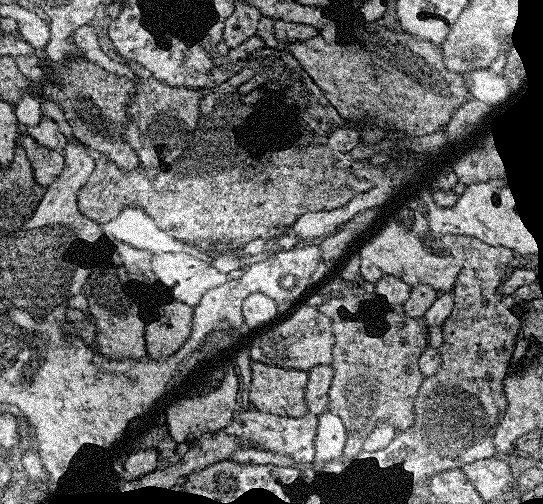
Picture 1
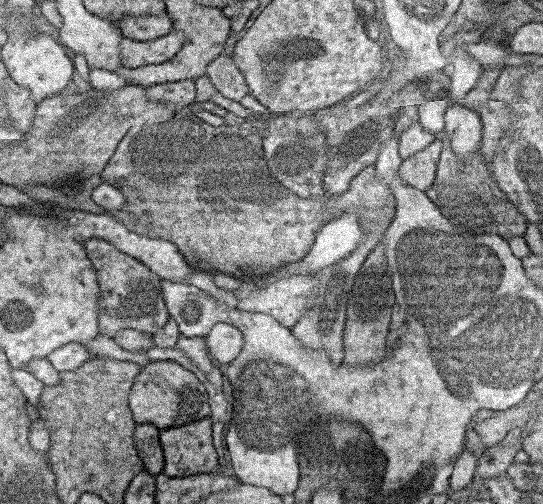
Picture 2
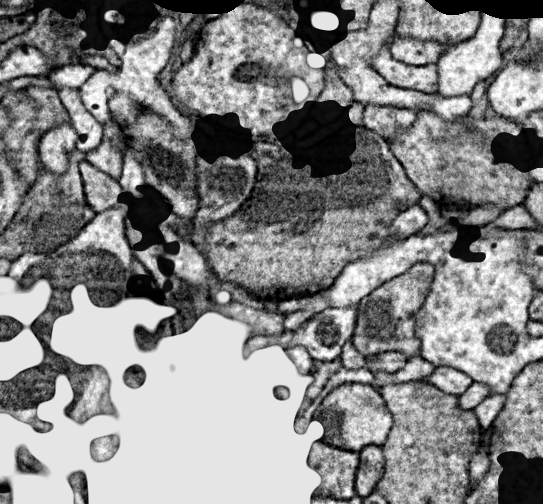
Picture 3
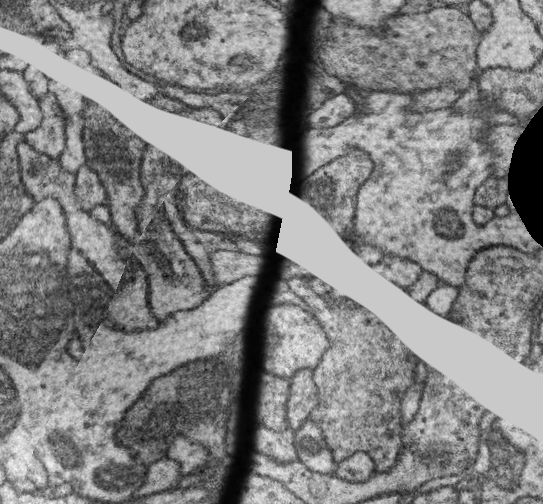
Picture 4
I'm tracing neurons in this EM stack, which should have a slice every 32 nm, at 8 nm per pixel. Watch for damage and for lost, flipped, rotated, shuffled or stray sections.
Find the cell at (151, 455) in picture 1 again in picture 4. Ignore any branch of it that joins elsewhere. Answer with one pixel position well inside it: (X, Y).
(193, 458)

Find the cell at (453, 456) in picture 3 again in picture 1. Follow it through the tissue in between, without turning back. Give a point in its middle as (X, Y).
(376, 351)

